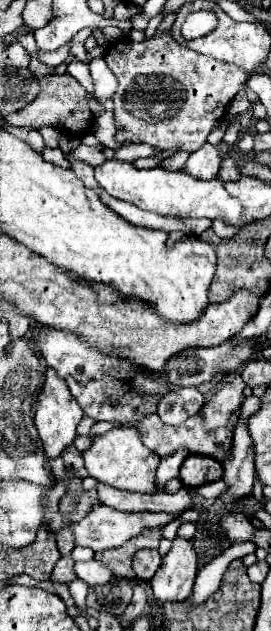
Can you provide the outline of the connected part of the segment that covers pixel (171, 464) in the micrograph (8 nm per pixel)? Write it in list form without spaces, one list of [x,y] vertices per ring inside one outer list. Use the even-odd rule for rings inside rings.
[[[177,450],[165,458],[161,458],[161,464],[157,468],[157,492],[163,492],[165,490],[165,484],[171,480],[171,478],[177,478],[179,476],[179,466],[181,462],[189,456],[187,450]]]

